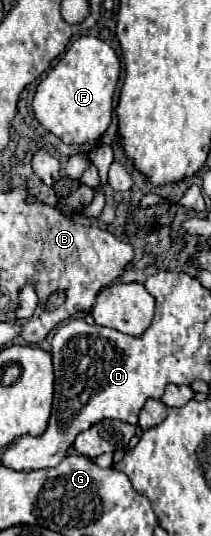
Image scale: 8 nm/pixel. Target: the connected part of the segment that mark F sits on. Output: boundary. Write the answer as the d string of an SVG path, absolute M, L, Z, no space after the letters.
M78 37L66 55L48 71L36 87L32 109L36 119L68 145L96 141L112 121L112 95L120 75L116 51L98 37Z

